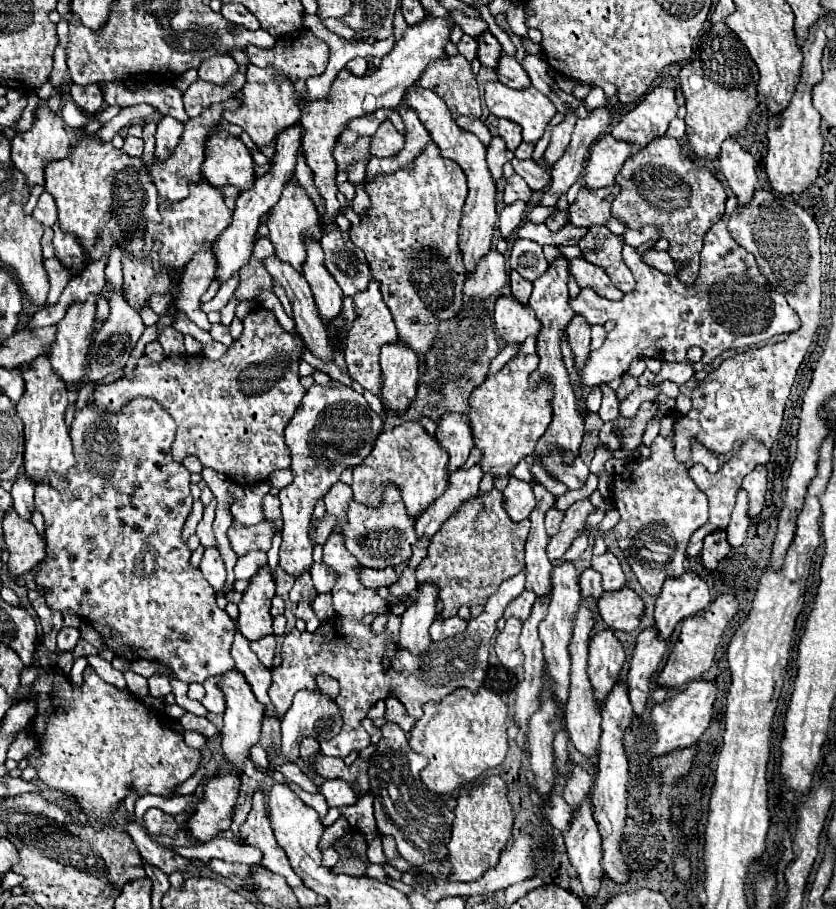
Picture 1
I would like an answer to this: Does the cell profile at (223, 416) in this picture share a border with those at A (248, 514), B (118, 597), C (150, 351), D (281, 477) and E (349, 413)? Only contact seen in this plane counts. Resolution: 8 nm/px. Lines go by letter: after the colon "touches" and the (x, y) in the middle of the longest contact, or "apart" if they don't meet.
A: touches (255, 483)
B: touches (161, 406)
C: touches (154, 360)
D: touches (277, 470)
E: touches (287, 425)

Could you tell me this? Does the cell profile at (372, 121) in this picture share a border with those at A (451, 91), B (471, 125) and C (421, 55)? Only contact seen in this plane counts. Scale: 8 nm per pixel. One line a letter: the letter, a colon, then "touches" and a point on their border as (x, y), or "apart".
A: apart
B: apart
C: touches (368, 114)

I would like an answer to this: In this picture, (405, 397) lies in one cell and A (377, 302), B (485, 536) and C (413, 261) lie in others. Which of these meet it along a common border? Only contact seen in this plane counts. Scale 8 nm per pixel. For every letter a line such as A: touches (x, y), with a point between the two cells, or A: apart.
A: touches (379, 364)
B: apart
C: touches (412, 351)

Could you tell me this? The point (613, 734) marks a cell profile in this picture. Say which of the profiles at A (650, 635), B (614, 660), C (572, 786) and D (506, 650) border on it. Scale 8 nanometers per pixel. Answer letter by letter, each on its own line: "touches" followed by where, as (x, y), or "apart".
A: touches (629, 697)
B: touches (609, 692)
C: touches (592, 786)
D: apart

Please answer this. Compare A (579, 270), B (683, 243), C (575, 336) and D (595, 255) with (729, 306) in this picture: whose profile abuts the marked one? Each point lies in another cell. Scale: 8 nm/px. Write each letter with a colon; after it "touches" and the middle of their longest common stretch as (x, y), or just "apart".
A: touches (601, 295)
B: touches (700, 257)
C: touches (583, 317)
D: touches (629, 269)

